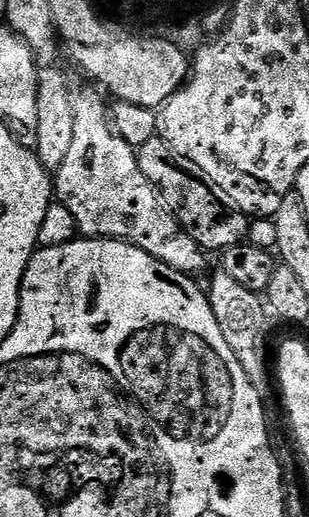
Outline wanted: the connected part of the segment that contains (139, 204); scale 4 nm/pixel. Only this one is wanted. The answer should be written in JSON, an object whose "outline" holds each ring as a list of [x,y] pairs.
{"outline":[[[84,97],[75,102],[75,107],[74,140],[62,167],[55,170],[54,197],[59,204],[66,207],[66,211],[70,211],[70,215],[74,215],[77,230],[88,239],[128,241],[146,251],[146,255],[154,255],[154,259],[178,271],[200,275],[204,269],[205,254],[200,246],[194,243],[194,239],[190,239],[190,235],[182,231],[178,219],[174,219],[174,215],[168,210],[162,195],[152,186],[150,179],[142,175],[142,167],[138,167],[136,162],[136,149],[116,134],[109,106],[104,106],[96,97]]]}

